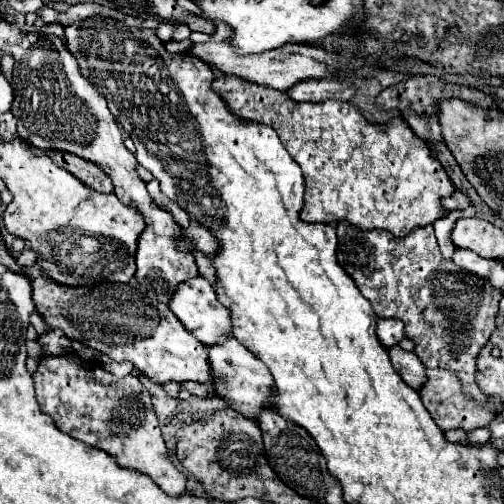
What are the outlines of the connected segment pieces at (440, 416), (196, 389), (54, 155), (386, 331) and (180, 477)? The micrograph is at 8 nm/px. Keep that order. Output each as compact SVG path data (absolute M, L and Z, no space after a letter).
M426 368L424 374L426 374L426 380L424 380L422 388L420 388L420 398L422 398L424 406L428 408L428 412L432 414L434 422L440 426L442 432L448 432L448 430L454 430L454 428L460 428L464 432L470 432L470 430L476 430L476 428L484 428L490 420L496 418L494 408L502 408L502 404L496 402L496 398L490 400L486 408L480 406L474 400L462 398L460 382L454 376L454 372L450 372L450 370L442 370L442 368L432 370L432 368Z
M184 382L182 384L190 394L194 396L214 396L214 386L212 382L206 382L206 384L200 384L200 382Z
M34 148L34 154L46 154L52 158L52 162L64 170L68 170L70 174L74 174L80 182L84 182L88 188L96 190L96 192L112 192L110 190L110 180L106 178L106 174L102 174L102 170L98 170L98 166L94 166L92 162L86 162L84 158L78 158L74 154L66 154L62 150L40 150Z
M378 318L376 324L376 336L384 348L396 346L404 338L404 324L398 320L388 320L388 318Z
M74 354L44 356L32 376L38 404L42 412L54 420L58 430L86 442L88 446L104 450L124 468L148 474L168 496L182 496L186 492L186 478L168 458L150 394L138 376L128 374L124 378L116 378L102 366L82 362Z

